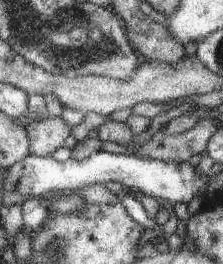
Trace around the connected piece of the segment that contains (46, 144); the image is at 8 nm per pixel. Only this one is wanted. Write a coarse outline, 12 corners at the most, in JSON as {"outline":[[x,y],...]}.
{"outline":[[62,117],[23,126],[30,154],[48,157],[62,147],[70,125]]}

